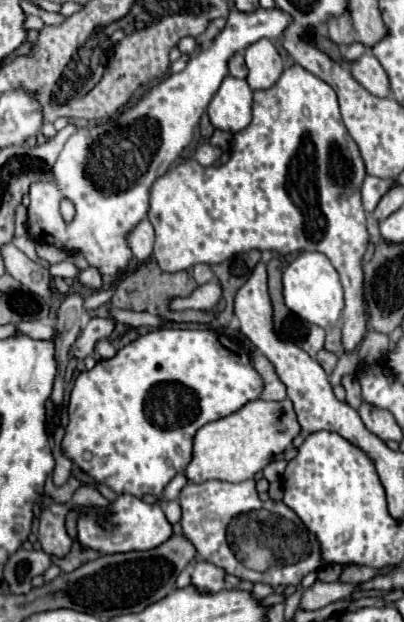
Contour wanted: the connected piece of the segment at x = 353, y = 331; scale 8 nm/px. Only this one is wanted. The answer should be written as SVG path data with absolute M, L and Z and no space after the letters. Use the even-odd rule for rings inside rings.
M290 66L284 70L282 78L278 80L276 86L272 86L270 90L256 90L254 92L254 106L252 106L254 118L250 122L250 126L246 126L246 130L240 130L238 134L234 134L236 140L232 140L230 144L230 160L218 168L214 166L200 166L194 158L184 160L176 166L170 166L166 170L164 176L160 176L152 190L150 190L150 208L148 208L148 220L154 226L156 232L156 242L154 242L154 252L152 258L156 260L156 264L164 270L164 272L180 272L180 270L188 270L194 264L218 264L224 262L226 258L246 252L246 250L276 250L280 254L292 254L292 252L322 252L330 258L330 262L334 264L334 268L340 274L340 280L344 284L344 298L346 298L346 308L342 314L342 348L346 354L354 352L356 346L362 342L366 330L368 330L368 318L370 318L370 310L368 310L368 302L364 298L364 272L362 272L362 258L366 254L368 248L368 232L366 232L366 212L362 208L360 202L360 186L362 180L366 176L364 170L364 162L360 158L358 146L354 144L354 140L350 138L342 116L340 116L340 108L338 108L338 100L336 100L336 92L320 78L316 78L314 74L310 74L308 70L300 68L300 66Z

